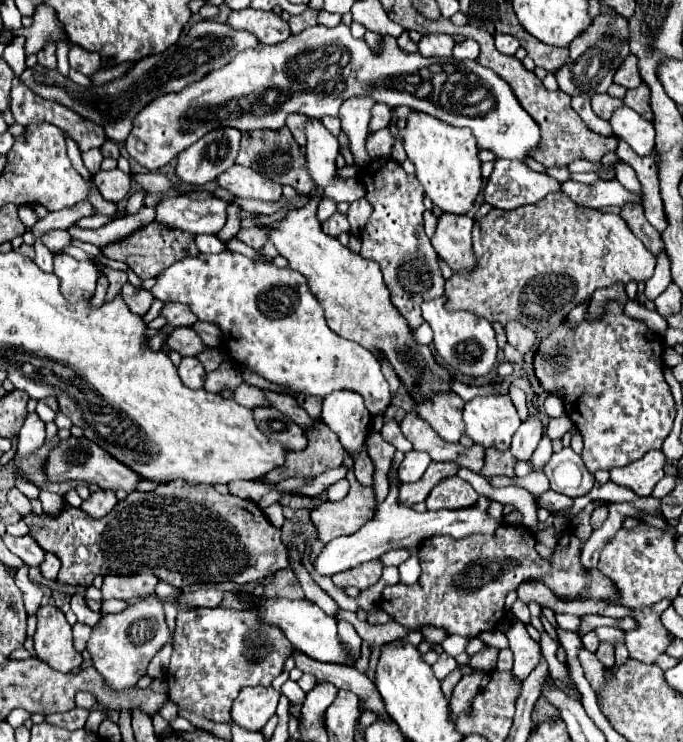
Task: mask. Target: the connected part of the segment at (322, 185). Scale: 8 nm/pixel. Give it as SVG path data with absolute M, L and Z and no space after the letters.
M321 120L307 124L307 170L315 188L335 202L355 202L367 194L359 178L341 178L337 174L335 158L339 156L337 138L325 130Z

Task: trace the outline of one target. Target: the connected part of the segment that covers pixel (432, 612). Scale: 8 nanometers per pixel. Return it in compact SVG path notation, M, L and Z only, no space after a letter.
M499 526L491 536L471 536L471 540L451 540L449 536L433 536L419 546L419 562L421 562L421 578L407 586L398 583L383 590L381 608L393 616L395 622L417 630L423 624L439 626L447 634L459 636L477 636L485 630L493 630L503 620L503 602L511 590L517 590L521 582L537 580L545 584L559 598L567 600L603 600L607 604L615 604L619 600L619 592L613 586L611 578L607 578L599 568L587 570L581 564L581 548L583 540L573 532L565 530L555 546L555 552L549 560L541 558L535 550L535 536L525 526Z

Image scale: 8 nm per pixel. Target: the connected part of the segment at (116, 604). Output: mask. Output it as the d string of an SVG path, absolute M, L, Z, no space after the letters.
M103 600L101 612L103 612L103 614L109 614L109 612L123 612L127 606L129 606L129 602L125 602L125 600Z

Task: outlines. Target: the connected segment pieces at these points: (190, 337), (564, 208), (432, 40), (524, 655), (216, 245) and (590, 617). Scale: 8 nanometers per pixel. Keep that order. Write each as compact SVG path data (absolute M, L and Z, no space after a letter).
M175 328L169 334L167 344L169 344L171 350L181 352L183 356L195 356L197 352L201 352L205 348L201 338L195 334L193 328Z
M551 192L535 204L515 210L491 210L473 226L473 252L477 264L467 272L455 272L445 284L445 296L449 298L447 310L467 310L503 326L517 320L539 336L553 332L567 314L587 302L597 288L627 284L631 280L647 282L657 262L655 254L645 248L619 214L575 206L563 192Z
M427 34L419 42L419 52L423 56L439 56L439 58L451 58L455 48L453 36L447 34Z
M519 618L513 620L513 626L507 632L507 638L509 638L509 648L513 650L513 656L515 656L513 672L525 680L541 662L541 646L529 636L525 624Z
M199 234L199 236L195 236L195 244L197 244L199 252L203 252L203 254L219 254L219 252L225 250L225 244L221 244L217 240L217 236Z
M585 614L585 616L581 616L577 636L583 638L587 632L593 632L599 626L617 626L617 624L619 624L619 618L607 618L607 616L599 616L599 614Z

